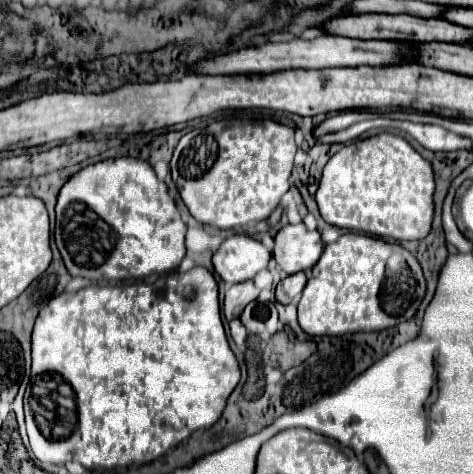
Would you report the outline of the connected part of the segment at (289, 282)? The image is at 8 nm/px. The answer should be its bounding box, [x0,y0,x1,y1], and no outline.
[282,273,306,297]

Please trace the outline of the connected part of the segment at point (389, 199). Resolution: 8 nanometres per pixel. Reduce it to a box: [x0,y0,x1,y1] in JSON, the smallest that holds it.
[314,133,434,239]

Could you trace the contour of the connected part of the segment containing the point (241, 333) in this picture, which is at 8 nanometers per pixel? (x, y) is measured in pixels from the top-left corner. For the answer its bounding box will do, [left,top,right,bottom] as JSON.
[230,319,248,349]

